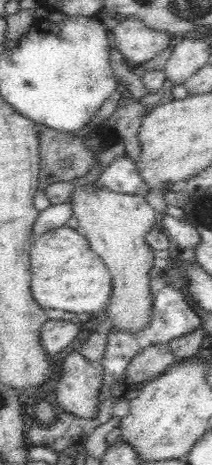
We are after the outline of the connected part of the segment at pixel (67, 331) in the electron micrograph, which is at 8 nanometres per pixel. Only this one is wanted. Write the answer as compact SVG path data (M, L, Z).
M47 319L41 328L41 345L49 356L55 356L73 344L82 327L79 322Z

